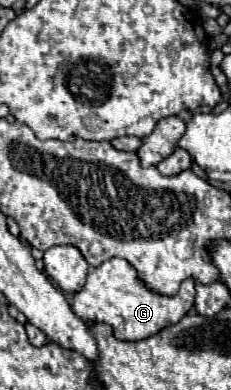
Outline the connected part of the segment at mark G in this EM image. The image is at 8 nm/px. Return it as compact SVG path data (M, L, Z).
M113 257L101 263L99 267L91 267L87 275L85 287L75 293L73 297L73 311L83 321L101 321L115 329L115 337L123 341L141 341L147 339L161 329L175 325L191 307L195 299L195 281L187 279L183 281L181 289L167 297L161 293L153 293L143 281L139 281L139 275L135 267L121 259Z

